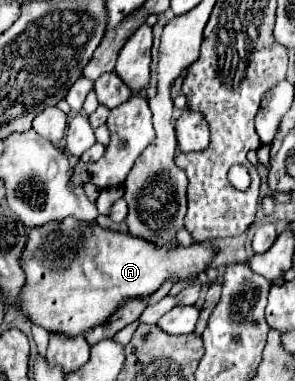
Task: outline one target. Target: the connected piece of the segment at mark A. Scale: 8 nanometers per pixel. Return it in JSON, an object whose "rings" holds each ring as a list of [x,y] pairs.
{"rings":[[[68,217],[66,221],[50,221],[30,231],[26,247],[22,251],[20,263],[26,273],[26,285],[22,289],[20,305],[32,323],[42,325],[46,331],[56,331],[56,333],[64,333],[72,337],[106,321],[110,313],[124,299],[150,295],[156,289],[160,289],[162,283],[168,281],[170,277],[180,281],[180,279],[202,273],[212,257],[214,257],[212,247],[200,245],[200,243],[192,243],[186,249],[178,245],[176,251],[168,253],[166,249],[158,249],[150,245],[148,241],[102,229],[96,221],[82,223],[82,221],[74,221],[72,217]]]}

